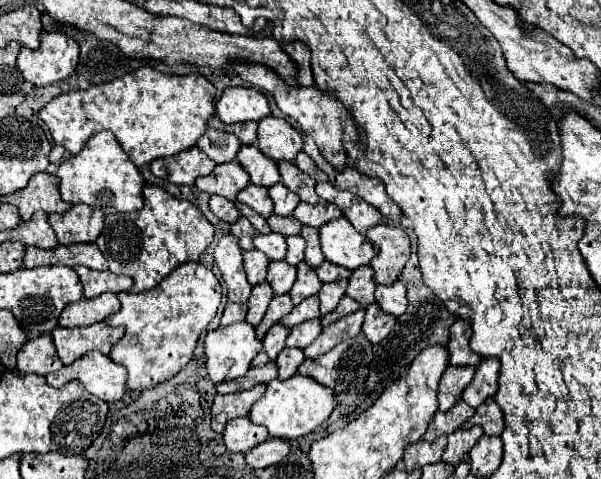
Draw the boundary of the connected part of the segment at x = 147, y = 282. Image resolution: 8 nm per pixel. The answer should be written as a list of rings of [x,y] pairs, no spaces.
[[[144,185],[144,207],[136,213],[106,215],[106,225],[96,241],[104,253],[112,273],[130,275],[134,279],[134,293],[156,287],[168,273],[184,261],[198,261],[200,253],[210,245],[214,227],[202,211],[186,199],[166,193],[158,185]]]

